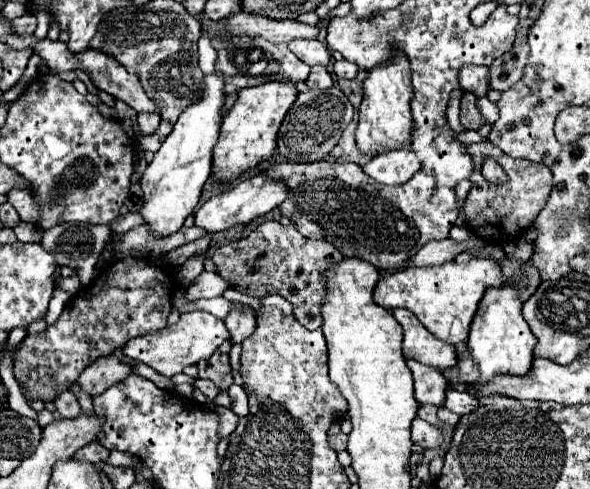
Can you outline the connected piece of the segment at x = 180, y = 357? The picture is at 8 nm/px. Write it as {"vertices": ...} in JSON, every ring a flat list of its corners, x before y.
{"vertices":[[191,311,183,313,179,323,169,325,163,331,155,331,127,341,123,345,123,355,149,365,151,369,163,373,165,377,173,377,181,373,187,365,195,365,201,359,209,359,225,339,229,339,229,331,221,319,217,319,207,311]]}

